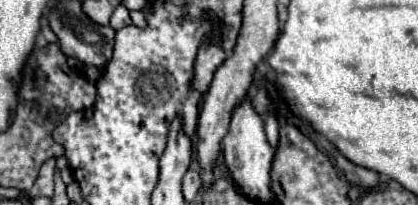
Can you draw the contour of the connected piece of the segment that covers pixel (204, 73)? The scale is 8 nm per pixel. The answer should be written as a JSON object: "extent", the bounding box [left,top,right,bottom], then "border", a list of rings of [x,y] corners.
{"extent":[192,39,226,93],"border":[[[206,39],[196,55],[196,63],[194,63],[194,75],[196,79],[192,83],[196,83],[196,89],[200,93],[206,93],[210,87],[210,81],[214,77],[214,71],[224,63],[226,53],[220,45],[210,43],[210,39]]]}

